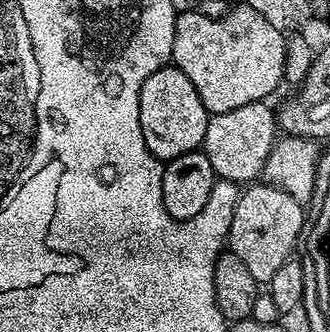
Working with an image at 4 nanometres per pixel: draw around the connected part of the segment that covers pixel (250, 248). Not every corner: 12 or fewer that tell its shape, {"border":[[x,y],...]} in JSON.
{"border":[[248,185],[226,245],[270,284],[296,253],[305,206],[279,186]]}

